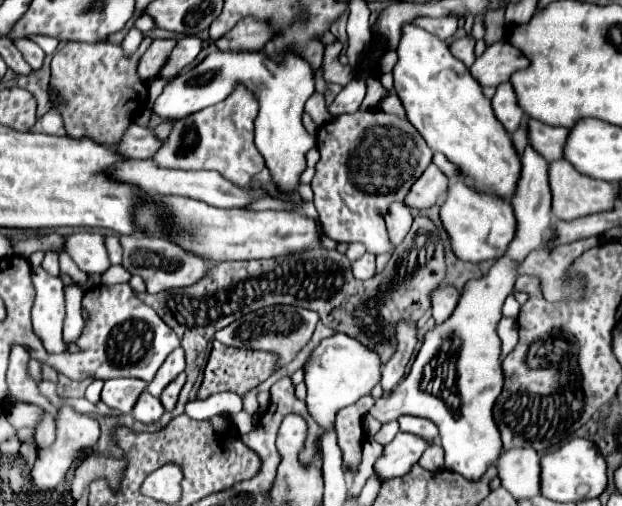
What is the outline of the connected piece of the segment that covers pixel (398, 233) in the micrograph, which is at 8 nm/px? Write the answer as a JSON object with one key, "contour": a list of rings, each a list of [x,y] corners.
{"contour":[[[393,202],[393,206],[389,206],[385,222],[387,222],[387,230],[389,230],[391,240],[395,240],[395,242],[403,240],[411,228],[413,212],[409,206],[405,206],[405,202]]]}

